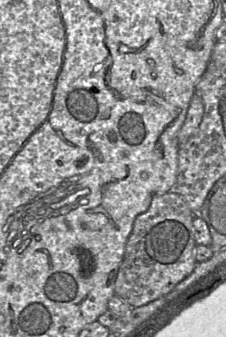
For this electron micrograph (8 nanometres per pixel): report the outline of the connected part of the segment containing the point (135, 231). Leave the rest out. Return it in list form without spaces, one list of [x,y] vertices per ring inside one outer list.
[[[176,191],[154,194],[148,209],[134,221],[115,279],[114,295],[131,307],[140,307],[165,296],[187,277],[197,264],[194,217],[195,214]]]

